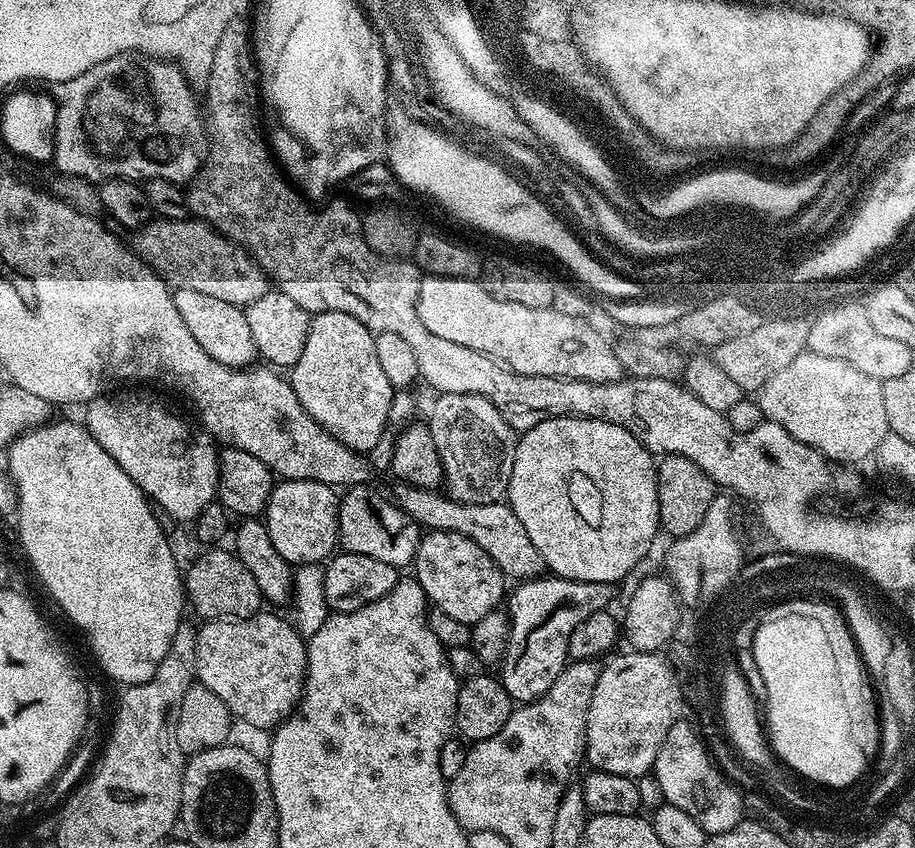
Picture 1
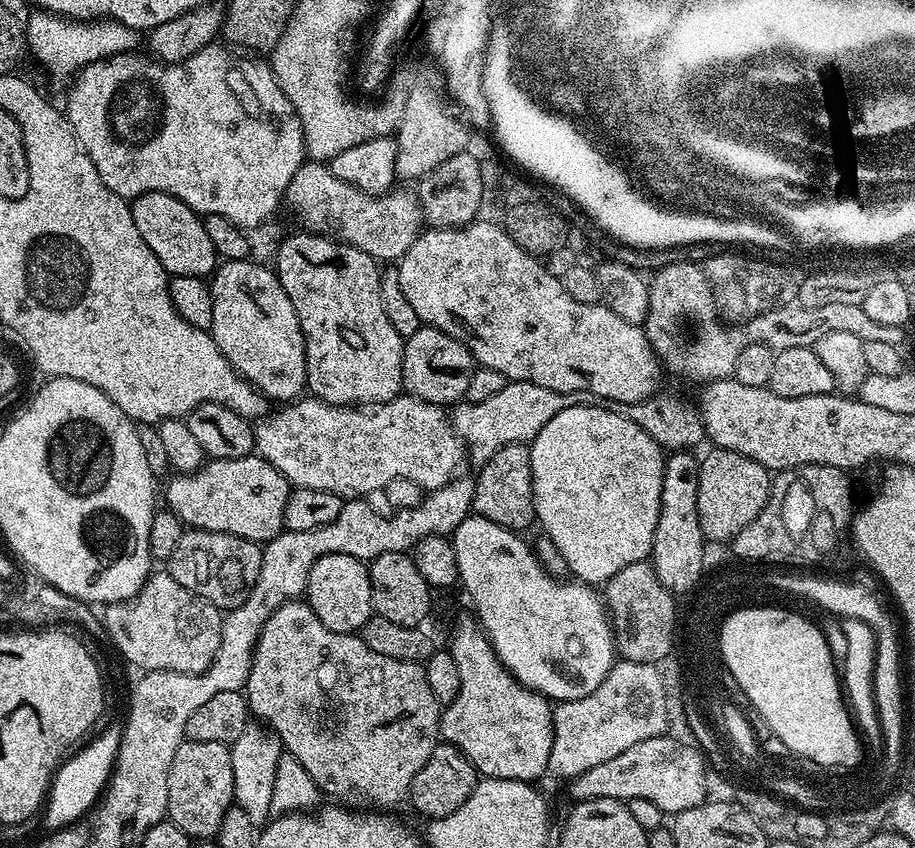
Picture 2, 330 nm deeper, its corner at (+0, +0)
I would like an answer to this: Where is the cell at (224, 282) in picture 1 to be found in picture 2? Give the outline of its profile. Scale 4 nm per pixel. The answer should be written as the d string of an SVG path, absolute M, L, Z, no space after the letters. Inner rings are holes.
M306 160L290 182L286 204L301 216L309 231L338 234L345 244L370 254L377 262L394 262L413 245L425 223L415 195L396 191L369 194L334 176L329 165Z

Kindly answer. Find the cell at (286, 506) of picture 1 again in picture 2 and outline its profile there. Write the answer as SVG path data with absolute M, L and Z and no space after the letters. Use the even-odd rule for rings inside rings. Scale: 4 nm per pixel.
M258 454L246 458L209 459L196 472L173 475L168 482L168 489L165 492L163 489L162 492L163 503L165 500L168 503L165 504L167 511L173 512L189 529L225 532L257 542L267 542L275 538L279 532L285 531L284 515L290 485L281 472L274 470L274 466L270 466L270 462L266 462Z

